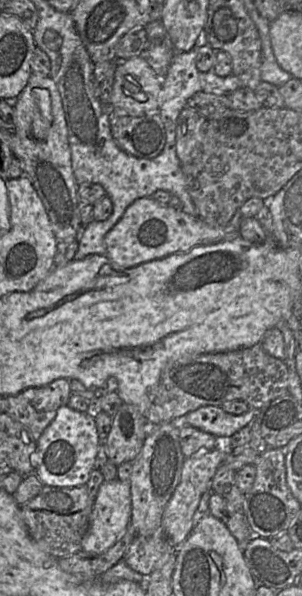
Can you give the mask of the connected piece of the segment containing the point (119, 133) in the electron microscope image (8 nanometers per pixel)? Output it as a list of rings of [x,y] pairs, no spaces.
[[[109,109],[112,136],[121,150],[138,158],[158,156],[165,144],[165,130],[159,113],[128,116]]]

